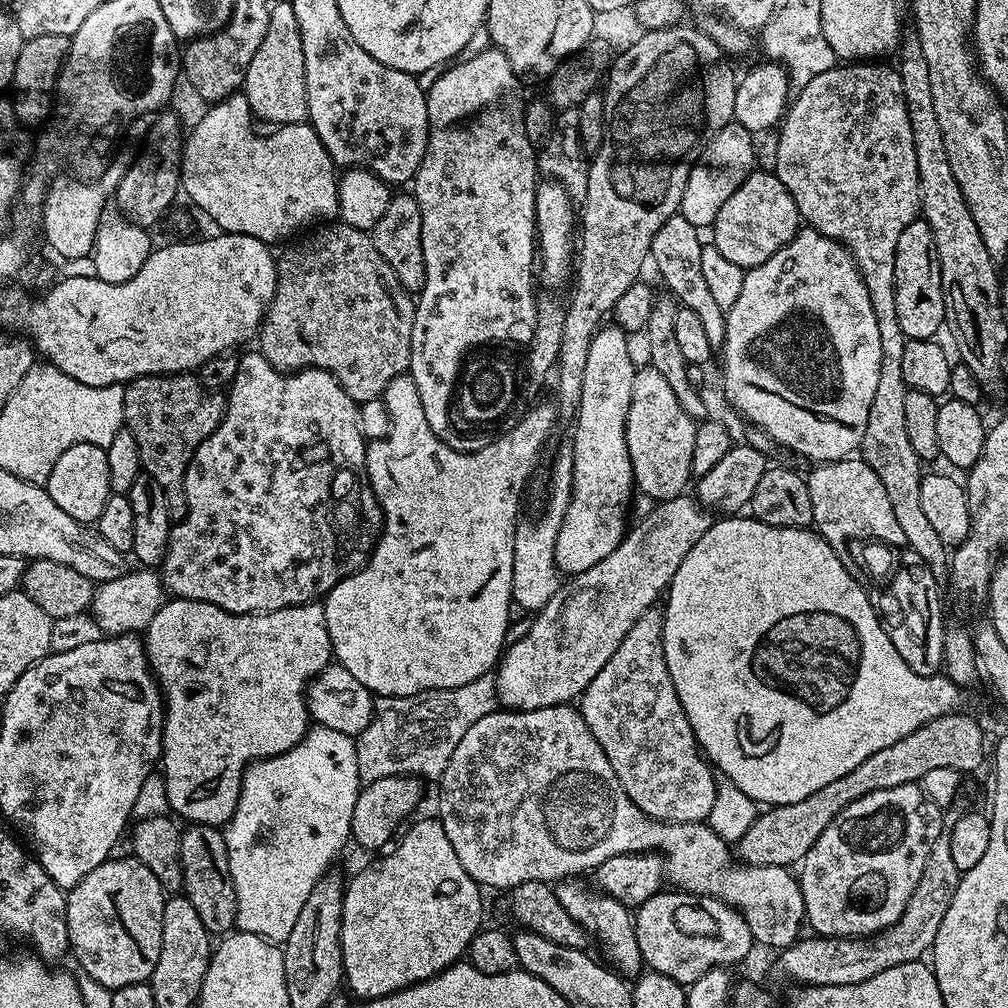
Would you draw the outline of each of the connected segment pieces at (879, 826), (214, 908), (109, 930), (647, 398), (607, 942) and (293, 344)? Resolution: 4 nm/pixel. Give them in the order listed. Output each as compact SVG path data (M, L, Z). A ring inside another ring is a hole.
M919 783L890 786L890 790L874 790L866 794L866 798L858 798L858 802L850 802L850 806L843 808L834 818L834 822L830 822L830 826L822 830L818 842L810 846L810 850L798 865L798 879L802 890L807 927L809 929L812 927L811 931L818 936L870 937L883 931L884 928L894 926L902 918L903 911L910 902L910 896L914 894L914 888L918 886L918 878L922 878L922 866L926 866L926 858L930 858L930 846L934 846L936 839L942 835L940 816L942 816L942 810L928 798Z
M188 824L180 833L180 857L184 875L182 892L188 897L190 906L198 910L202 926L206 926L209 934L231 933L236 922L236 895L230 878L228 847L223 831L205 824Z
M116 859L104 860L102 866L90 870L86 878L79 880L66 892L66 926L71 959L80 963L79 971L83 975L94 978L94 982L113 990L151 981L154 966L158 966L158 954L162 954L162 910L166 899L164 887L147 866L142 866L140 860Z
M651 366L641 367L634 378L634 394L626 414L626 446L636 488L644 491L652 502L673 500L689 491L697 427L697 421L678 404L666 378Z
M569 878L555 885L558 902L566 909L566 914L581 924L589 937L600 947L599 955L603 963L611 968L617 976L632 982L645 971L646 965L642 958L642 950L638 950L636 937L636 921L633 909L628 908L618 898L610 898L605 892L590 886L584 878Z
M328 222L300 239L295 241L297 244L293 248L279 253L276 293L260 324L258 350L279 372L321 368L337 380L352 400L381 399L386 386L408 371L410 334L414 330L417 301L400 286L398 274L394 274L390 262L378 254L365 229L343 222Z

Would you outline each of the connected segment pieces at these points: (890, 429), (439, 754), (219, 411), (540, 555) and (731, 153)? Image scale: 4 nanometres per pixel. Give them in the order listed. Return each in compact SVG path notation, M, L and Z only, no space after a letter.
M848 62L818 74L818 78L799 89L791 106L783 115L779 125L780 136L776 141L775 173L790 190L800 211L800 219L807 227L818 230L826 238L836 240L854 258L866 282L866 294L870 294L870 306L874 306L874 318L878 318L878 334L882 341L882 370L878 370L878 387L874 402L870 402L870 418L866 418L866 434L858 452L862 459L878 474L882 487L890 498L896 521L902 534L906 534L906 545L912 548L913 557L925 564L937 582L950 576L950 550L938 538L932 523L922 510L920 478L922 461L910 447L910 434L906 434L906 394L908 383L902 378L902 350L908 340L898 326L898 306L894 306L894 254L898 250L898 238L902 230L910 226L921 215L920 175L918 154L914 146L914 130L910 114L906 110L906 98L902 92L902 78L895 67L887 68L882 62Z
M493 675L471 680L470 683L441 688L426 688L410 696L384 696L375 699L375 710L370 725L355 737L355 753L358 761L359 778L363 785L381 778L418 775L437 779L449 764L454 749L462 742L463 735L486 714L497 709L496 682Z
M173 372L170 376L140 376L124 385L124 423L138 442L141 469L147 476L154 478L154 482L162 486L162 494L166 494L173 521L183 520L188 512L184 497L182 460L180 464L180 444L195 446L201 444L210 434L214 434L224 417L225 403L225 397L219 391L205 388L199 375L192 372Z
M564 450L556 456L552 464L552 473L548 476L548 501L540 512L540 517L532 522L521 519L514 534L514 578L512 579L512 598L517 605L529 608L535 614L554 598L560 589L562 573L556 566L554 558L554 542L558 538L558 530L562 526L562 518L568 509L572 497L572 453Z
M731 123L722 126L714 134L714 138L702 150L698 162L690 170L690 178L686 178L686 190L682 194L679 215L690 222L698 230L711 229L713 222L718 218L718 210L722 210L730 199L730 194L746 182L746 178L754 171L758 164L758 144L753 133L747 128Z

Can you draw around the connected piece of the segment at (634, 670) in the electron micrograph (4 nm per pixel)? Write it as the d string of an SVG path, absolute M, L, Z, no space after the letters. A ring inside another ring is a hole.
M653 606L646 609L642 618L638 618L638 622L634 622L634 626L630 626L626 638L622 638L618 650L614 650L610 662L606 662L606 666L602 666L602 670L598 670L598 674L594 674L594 682L590 682L584 693L578 697L578 707L586 726L590 726L590 734L594 734L594 738L598 738L598 746L602 746L606 758L610 758L610 766L614 766L614 774L618 774L618 782L622 782L622 790L626 790L630 802L634 802L634 806L638 806L638 810L642 810L655 820L667 820L669 824L685 824L686 822L698 824L707 821L710 809L714 807L718 776L713 765L701 752L700 743L696 740L694 730L690 726L690 718L686 718L686 710L682 710L678 690L674 690L674 682L670 678L670 670L666 666L666 654L664 653L664 614L659 607Z

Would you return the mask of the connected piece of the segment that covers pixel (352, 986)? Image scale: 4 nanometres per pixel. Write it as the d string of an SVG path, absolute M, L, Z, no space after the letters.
M439 819L418 821L398 840L395 841L396 849L394 844L391 851L384 854L389 856L366 865L353 880L347 881L344 890L341 922L343 983L346 988L348 986L347 991L353 997L360 996L361 1001L389 996L446 971L467 953L470 942L482 928L481 885L462 870L462 862L458 862L458 854L454 854L454 846L450 846L450 838L446 838L446 830Z

